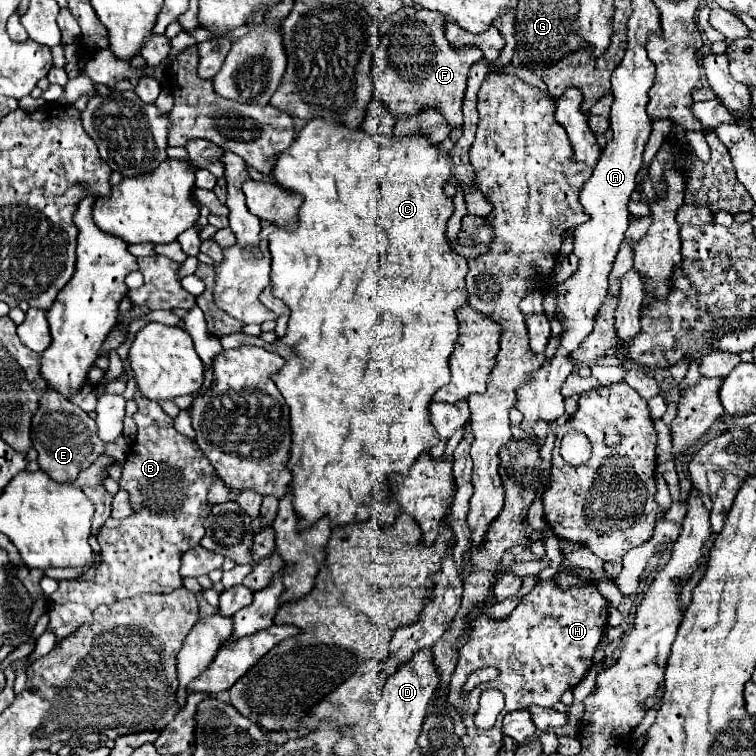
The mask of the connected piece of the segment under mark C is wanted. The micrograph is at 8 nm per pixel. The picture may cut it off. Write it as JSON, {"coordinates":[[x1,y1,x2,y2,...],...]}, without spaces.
{"coordinates":[[312,119,300,131,300,137,276,159,272,175,278,179,280,185,300,193,304,197,298,209,298,227,294,231,288,229,274,229,270,235,270,253,272,253,272,285,274,295,282,299,292,315,288,321,288,331,282,339,267,343,256,336,244,333,244,345,258,346,278,354,286,361,280,369,280,377,272,377,276,387,280,389,282,397,290,407,290,425,292,425,292,449,288,469,292,477,292,507,300,517,298,531,312,527,324,515,332,519,334,525,348,525,348,523,362,523,362,521,376,520,382,517,379,524,394,525,396,517,400,515,398,503,390,499,390,473,406,473,418,455,440,441,438,431,430,423,430,399,434,391,450,383,450,369,448,357,454,351,458,339,458,319,454,311,468,301,468,291,464,285,464,277,468,273,468,263,462,255,450,249,446,241,446,223,454,213,454,203,450,197,444,195,444,185,448,183,450,175,450,157,438,151,428,139,422,135,410,135,404,139,392,137,372,137,362,129,350,131,338,123,326,123,322,119]]}

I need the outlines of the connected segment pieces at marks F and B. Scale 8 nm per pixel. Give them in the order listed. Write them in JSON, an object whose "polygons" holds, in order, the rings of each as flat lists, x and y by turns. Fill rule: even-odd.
{"polygons":[[[428,9,416,11,412,17,396,23,380,41,374,59,376,95,394,119,414,117,424,109,436,109,444,115,450,129,462,125,462,99,466,77,474,63,482,59,476,47,454,49,444,37,446,17]],[[140,397,136,405,138,405,138,411,134,413,132,419,136,421,138,435,136,435,136,441,132,443,132,449,128,453,128,459,122,469,122,479,120,479,120,489,130,493,130,501,136,513,128,519,110,517,101,527,97,540,101,547,102,557,92,579,58,581,58,589,50,595,52,603,48,607,48,613,50,613,48,629,54,631,58,639,68,637,80,625,88,623,98,605,104,605,104,603,110,605,110,603,116,603,120,599,128,599,140,593,170,593,182,587,182,577,178,573,182,555,188,549,198,547,202,541,202,535,205,535,204,519,210,513,210,505,206,503,208,487,218,479,218,475,214,473,214,467,210,465,210,461,204,457,204,453,194,441,190,441,188,437,180,435,174,429,172,425,174,421,160,409,156,401]]]}

